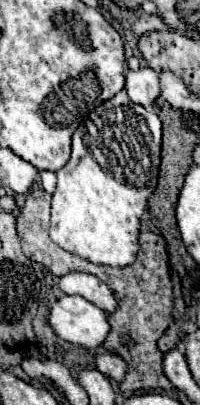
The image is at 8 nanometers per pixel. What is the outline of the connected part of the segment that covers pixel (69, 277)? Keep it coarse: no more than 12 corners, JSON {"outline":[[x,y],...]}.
{"outline":[[72,271],[60,277],[60,289],[114,311],[116,299],[92,273]]}

